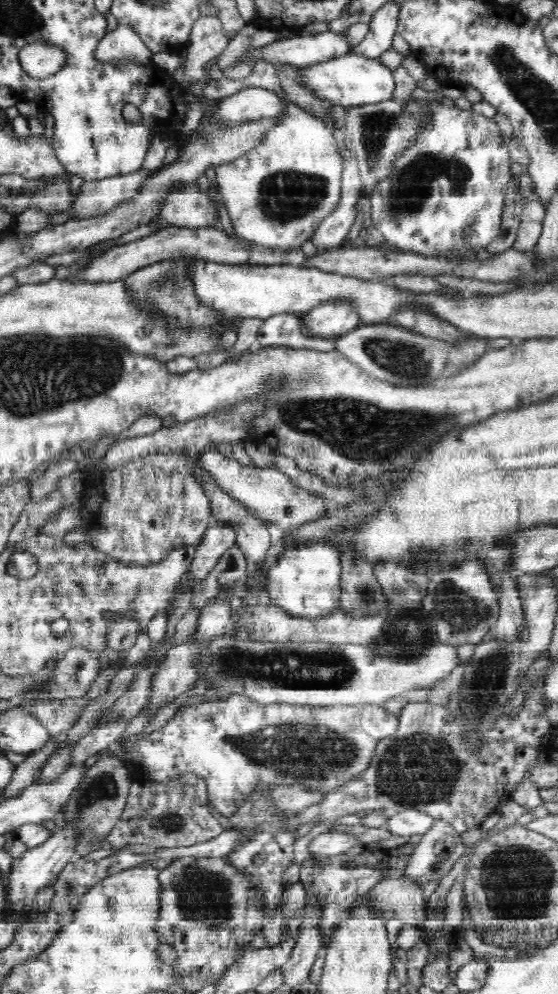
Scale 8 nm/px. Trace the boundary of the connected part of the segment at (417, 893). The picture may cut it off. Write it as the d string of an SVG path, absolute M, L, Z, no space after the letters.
M386 878L367 892L369 905L382 920L399 918L404 924L427 925L423 886L407 878Z

